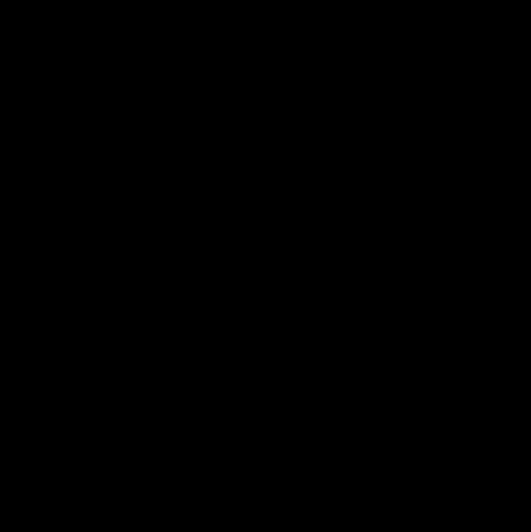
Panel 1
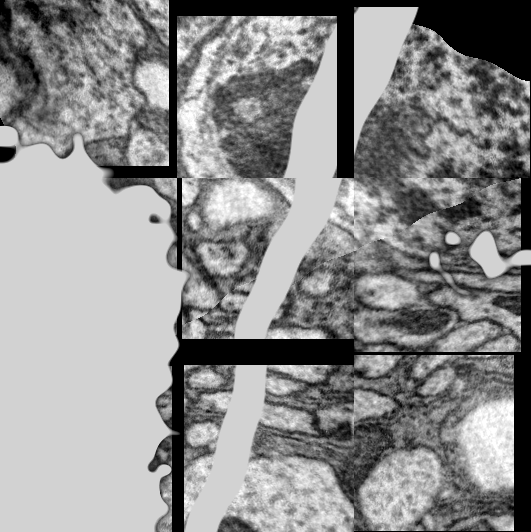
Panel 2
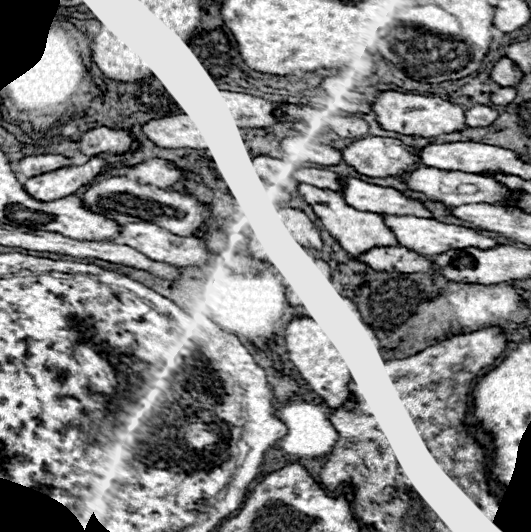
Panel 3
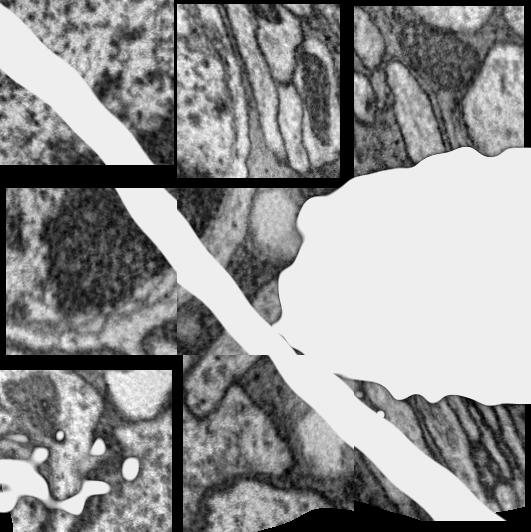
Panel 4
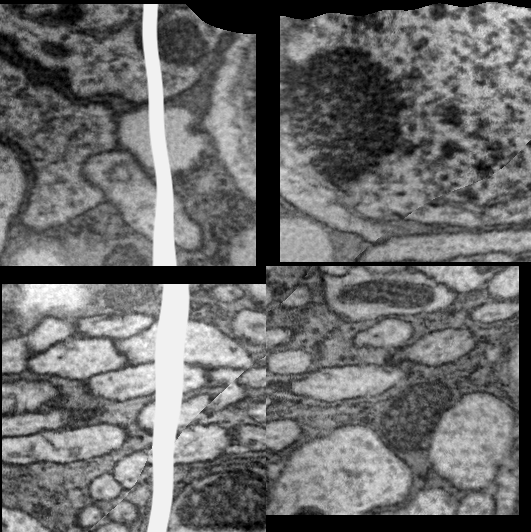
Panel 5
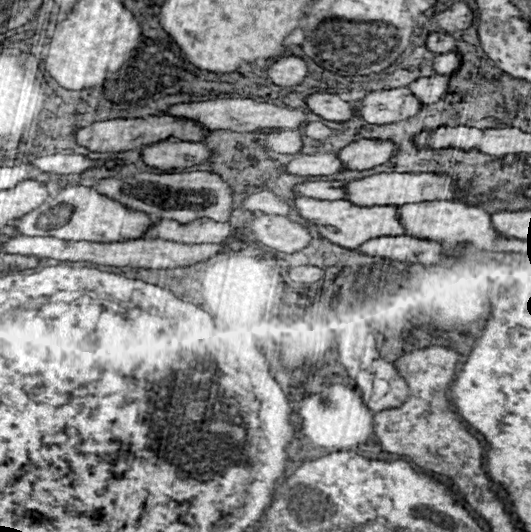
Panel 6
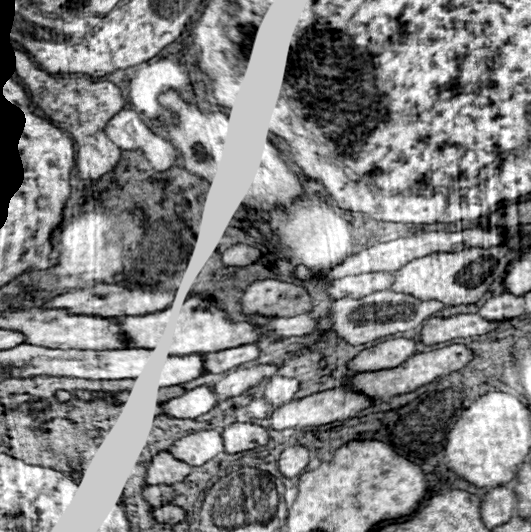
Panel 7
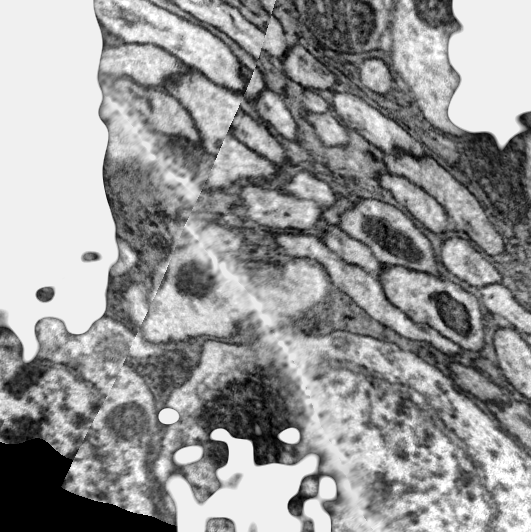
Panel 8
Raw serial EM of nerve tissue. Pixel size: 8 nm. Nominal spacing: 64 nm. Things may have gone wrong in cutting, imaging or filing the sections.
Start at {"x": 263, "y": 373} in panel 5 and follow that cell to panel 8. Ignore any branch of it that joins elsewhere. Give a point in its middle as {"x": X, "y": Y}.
{"x": 271, "y": 107}

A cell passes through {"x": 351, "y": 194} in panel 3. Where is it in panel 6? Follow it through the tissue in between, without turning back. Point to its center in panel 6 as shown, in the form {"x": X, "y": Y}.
{"x": 394, "y": 188}

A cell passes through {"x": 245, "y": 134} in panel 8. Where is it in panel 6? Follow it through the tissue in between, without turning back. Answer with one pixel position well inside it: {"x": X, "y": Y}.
{"x": 328, "y": 190}

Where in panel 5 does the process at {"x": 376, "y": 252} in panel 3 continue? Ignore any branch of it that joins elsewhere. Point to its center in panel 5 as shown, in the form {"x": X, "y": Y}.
{"x": 100, "y": 327}

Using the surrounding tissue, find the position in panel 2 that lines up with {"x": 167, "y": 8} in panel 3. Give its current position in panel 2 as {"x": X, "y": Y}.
{"x": 391, "y": 500}

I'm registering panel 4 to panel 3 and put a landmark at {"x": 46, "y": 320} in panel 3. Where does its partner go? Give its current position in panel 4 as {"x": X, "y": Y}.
{"x": 166, "y": 38}

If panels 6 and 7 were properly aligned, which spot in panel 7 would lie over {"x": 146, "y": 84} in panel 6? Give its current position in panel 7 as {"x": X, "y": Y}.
{"x": 428, "y": 413}

